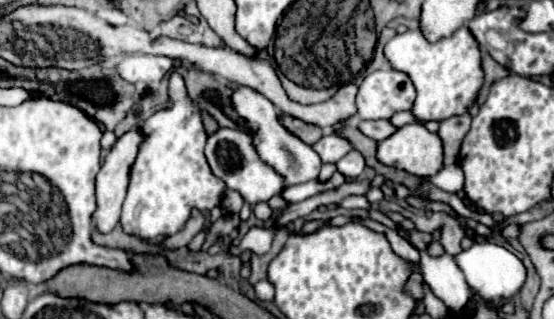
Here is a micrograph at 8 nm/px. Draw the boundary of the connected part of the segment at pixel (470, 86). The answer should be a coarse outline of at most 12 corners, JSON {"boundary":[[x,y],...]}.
{"boundary":[[468,26],[434,44],[422,30],[384,46],[416,88],[412,114],[466,114],[484,80]]}

